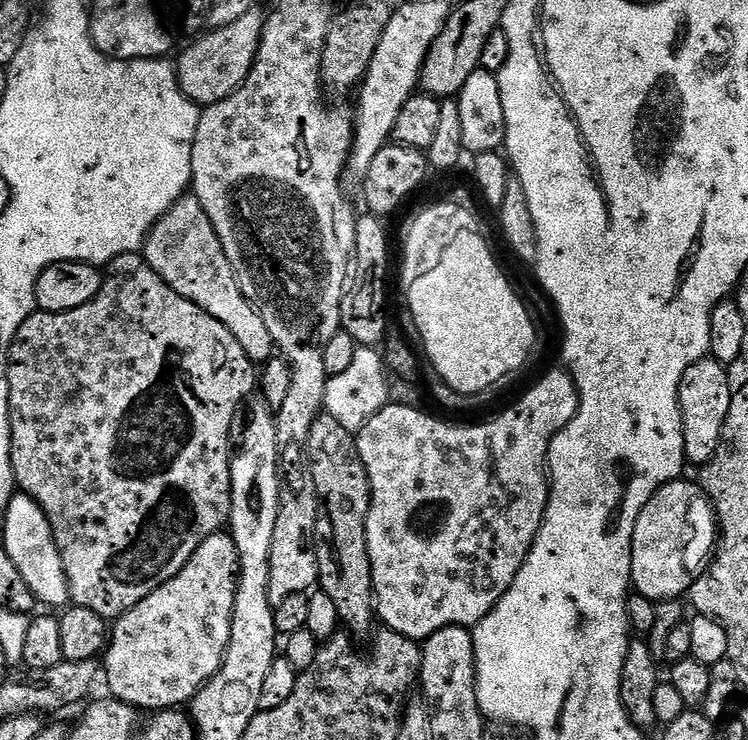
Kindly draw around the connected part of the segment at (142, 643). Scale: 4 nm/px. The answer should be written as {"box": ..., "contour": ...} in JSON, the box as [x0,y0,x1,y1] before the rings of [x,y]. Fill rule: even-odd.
{"box":[102,531,240,714],"contour":[[[218,531],[206,538],[198,550],[194,550],[190,562],[186,562],[186,566],[182,566],[182,570],[170,578],[170,582],[158,586],[158,590],[154,590],[154,594],[146,594],[138,606],[116,617],[102,656],[102,676],[108,679],[111,699],[126,702],[137,710],[148,711],[148,714],[176,710],[193,700],[200,689],[214,678],[214,674],[218,674],[224,661],[230,642],[239,574],[240,559],[236,544],[227,531]]]}

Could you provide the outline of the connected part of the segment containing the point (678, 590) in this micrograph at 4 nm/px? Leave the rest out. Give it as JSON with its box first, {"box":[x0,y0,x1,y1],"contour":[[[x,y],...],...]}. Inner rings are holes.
{"box":[631,478,718,602],"contour":[[[688,478],[671,480],[669,484],[663,484],[659,490],[652,495],[650,502],[646,502],[646,506],[642,506],[642,510],[638,514],[638,522],[634,526],[634,538],[632,539],[632,583],[631,587],[635,589],[639,595],[646,597],[647,600],[659,602],[661,600],[680,600],[684,595],[691,593],[692,584],[702,573],[706,565],[711,561],[714,555],[714,549],[718,543],[718,521],[716,513],[713,509],[712,502],[709,500],[703,488],[699,483],[688,481]]]}

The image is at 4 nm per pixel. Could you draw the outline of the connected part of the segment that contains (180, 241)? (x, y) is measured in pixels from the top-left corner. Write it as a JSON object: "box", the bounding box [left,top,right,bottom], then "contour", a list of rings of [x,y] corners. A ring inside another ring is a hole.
{"box":[142,194,273,366],"contour":[[[194,194],[181,196],[180,201],[149,230],[142,255],[150,270],[154,270],[170,290],[182,294],[182,298],[190,298],[190,302],[206,310],[210,318],[218,318],[218,322],[238,338],[238,346],[246,350],[253,364],[260,366],[265,360],[273,359],[270,330],[266,330],[266,322],[262,322],[262,314],[258,314],[246,294],[242,294],[230,258],[226,258],[226,250],[222,250],[218,230],[214,230],[214,222],[210,222],[206,210],[202,210],[202,202],[198,202]]]}

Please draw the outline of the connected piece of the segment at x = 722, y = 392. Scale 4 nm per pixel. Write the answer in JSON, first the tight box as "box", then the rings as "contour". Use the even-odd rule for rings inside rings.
{"box":[680,358,730,466],"contour":[[[705,358],[694,362],[682,374],[680,383],[680,413],[682,414],[682,442],[684,443],[684,459],[689,465],[703,466],[708,464],[720,448],[724,434],[724,423],[730,414],[730,378],[728,368],[718,361]]]}

